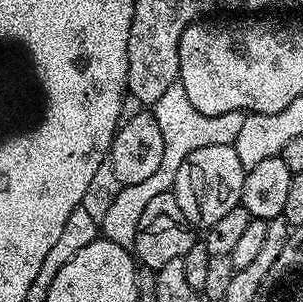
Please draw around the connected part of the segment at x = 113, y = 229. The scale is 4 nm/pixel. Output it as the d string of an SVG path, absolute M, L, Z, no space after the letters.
M179 81L171 85L161 95L161 100L153 103L153 113L164 140L164 155L157 172L153 176L146 177L141 184L129 184L117 192L117 198L110 205L101 223L102 237L108 238L113 244L131 248L135 245L137 236L137 224L141 224L141 215L145 213L145 207L153 196L161 196L168 193L175 185L177 168L189 156L189 152L197 152L197 148L209 148L209 144L225 144L234 146L237 140L237 132L241 132L241 124L245 124L247 115L243 111L225 112L221 116L205 116L189 104L189 96L185 96L185 88Z

